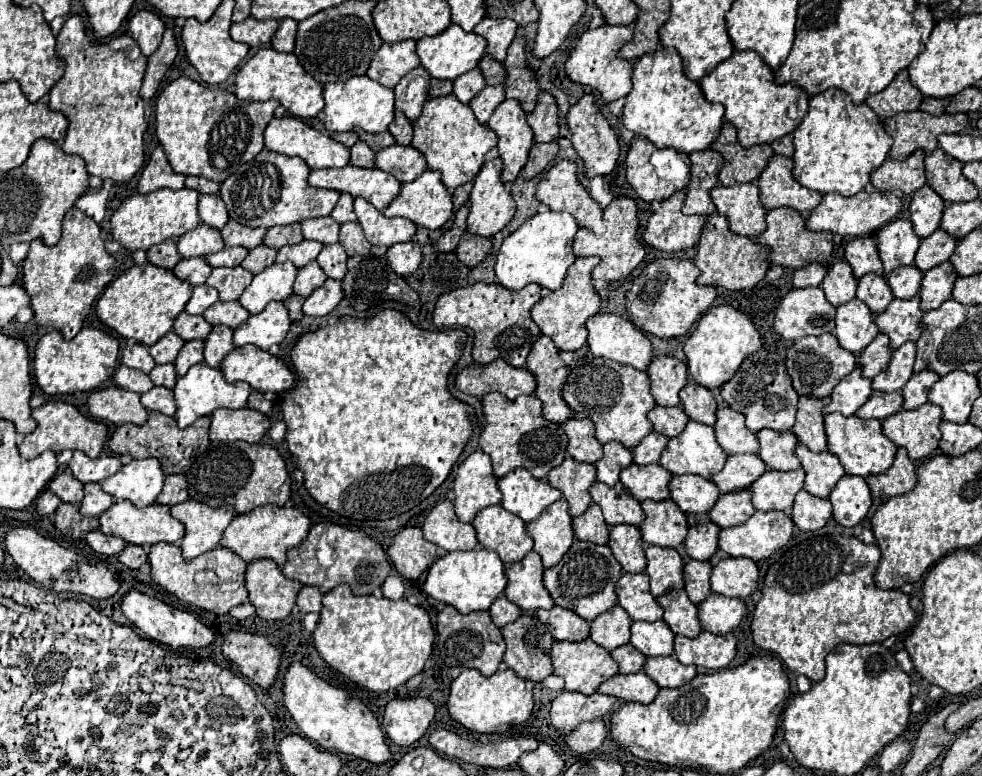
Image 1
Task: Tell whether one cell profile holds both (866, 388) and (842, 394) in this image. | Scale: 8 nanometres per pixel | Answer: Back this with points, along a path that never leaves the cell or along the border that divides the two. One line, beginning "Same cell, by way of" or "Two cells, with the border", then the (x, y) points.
Same cell, by way of (850, 387)

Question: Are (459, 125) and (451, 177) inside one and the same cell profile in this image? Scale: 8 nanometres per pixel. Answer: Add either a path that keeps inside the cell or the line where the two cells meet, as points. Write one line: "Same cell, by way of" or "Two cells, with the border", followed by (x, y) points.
Same cell, by way of (452, 143), (447, 165)

